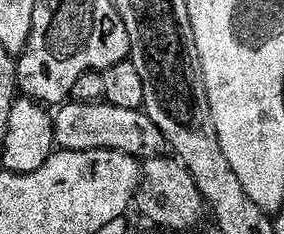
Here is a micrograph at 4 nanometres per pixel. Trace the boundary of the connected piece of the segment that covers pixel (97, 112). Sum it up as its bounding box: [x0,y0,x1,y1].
[53,101,169,161]

